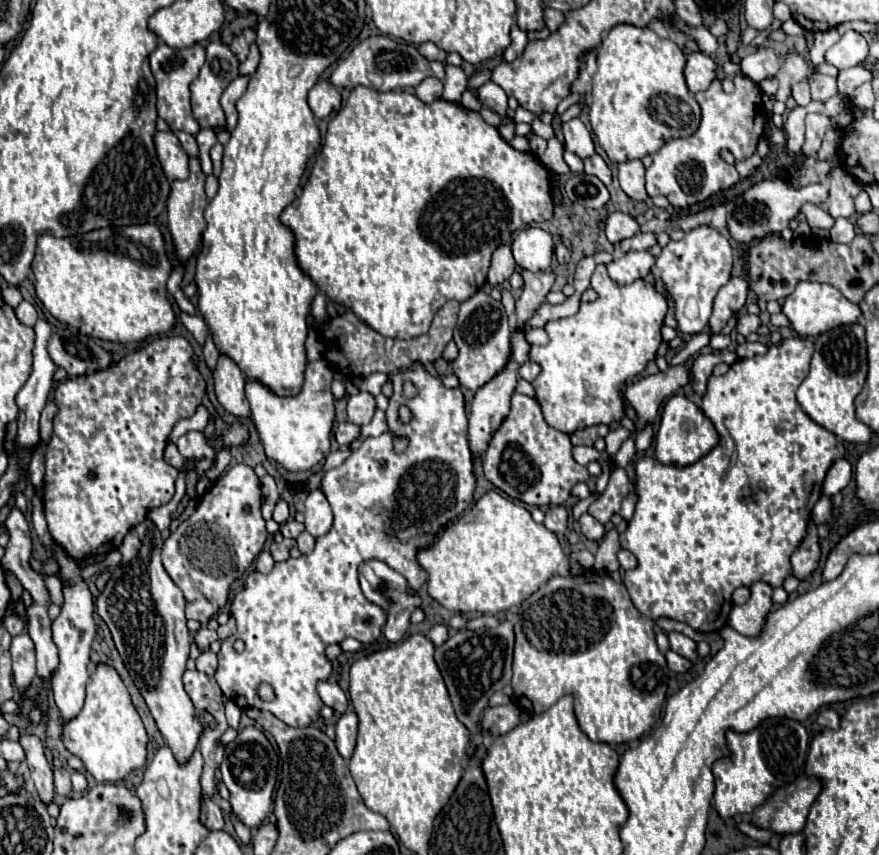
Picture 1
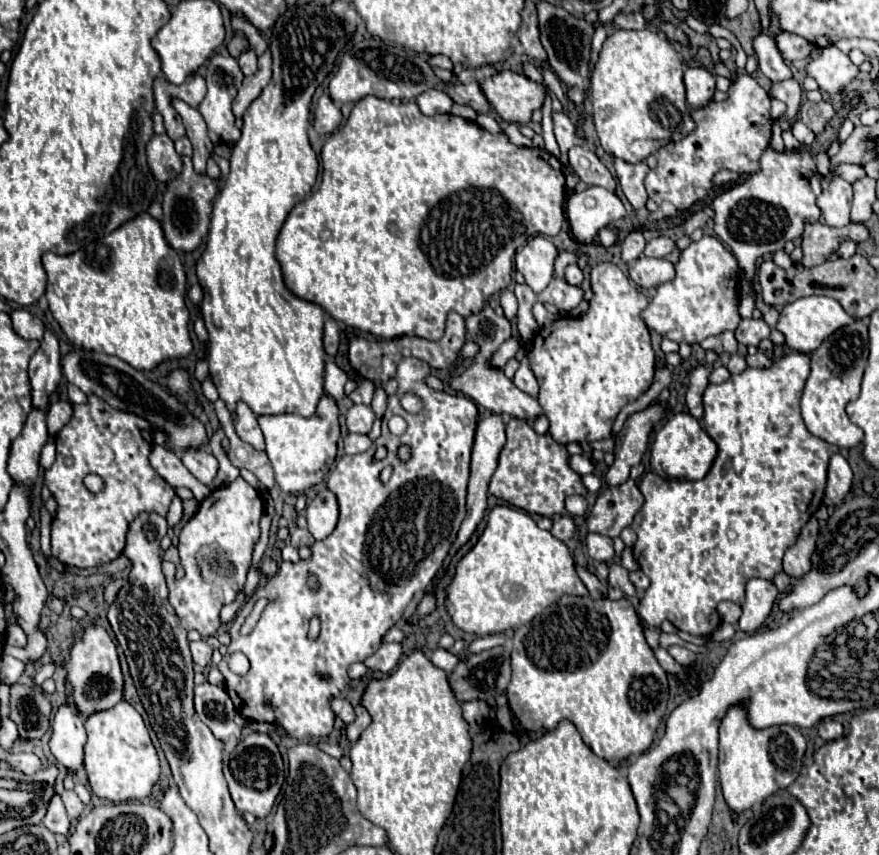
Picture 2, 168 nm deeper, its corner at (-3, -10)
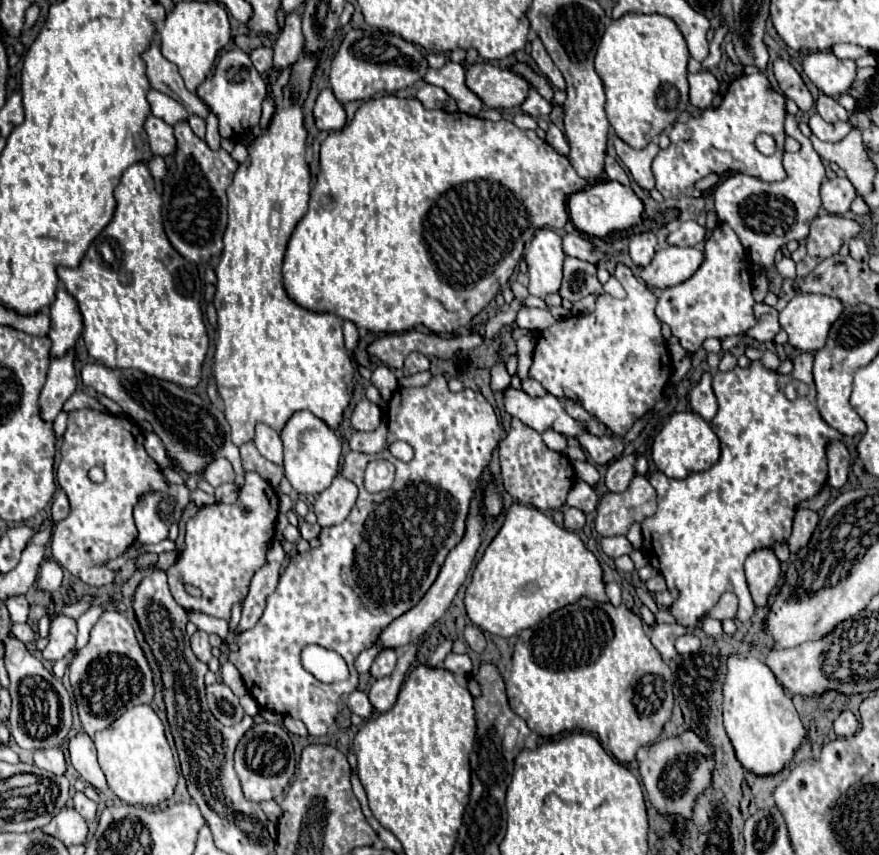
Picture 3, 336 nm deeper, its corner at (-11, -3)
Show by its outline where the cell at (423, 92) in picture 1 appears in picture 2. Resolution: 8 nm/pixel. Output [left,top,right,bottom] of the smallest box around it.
[417,89,453,115]

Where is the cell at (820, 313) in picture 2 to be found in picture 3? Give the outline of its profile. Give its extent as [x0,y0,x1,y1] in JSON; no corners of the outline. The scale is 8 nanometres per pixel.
[779,294,843,352]

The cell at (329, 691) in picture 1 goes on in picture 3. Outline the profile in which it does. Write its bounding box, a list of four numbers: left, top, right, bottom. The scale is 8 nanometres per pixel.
[347,690,373,718]

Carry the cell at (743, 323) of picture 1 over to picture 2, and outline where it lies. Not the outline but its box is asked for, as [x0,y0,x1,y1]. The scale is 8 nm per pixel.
[735,319,771,345]

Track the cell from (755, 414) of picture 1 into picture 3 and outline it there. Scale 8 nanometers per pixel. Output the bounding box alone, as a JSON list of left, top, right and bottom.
[641,352,843,624]

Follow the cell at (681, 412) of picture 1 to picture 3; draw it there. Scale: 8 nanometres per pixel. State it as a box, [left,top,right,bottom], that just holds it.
[651,412,719,478]

